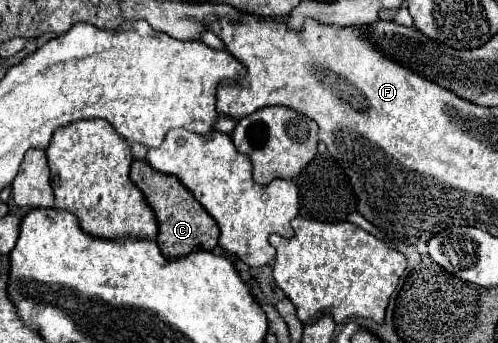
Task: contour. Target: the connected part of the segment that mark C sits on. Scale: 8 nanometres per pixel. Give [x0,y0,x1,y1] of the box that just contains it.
[130,160,220,260]

